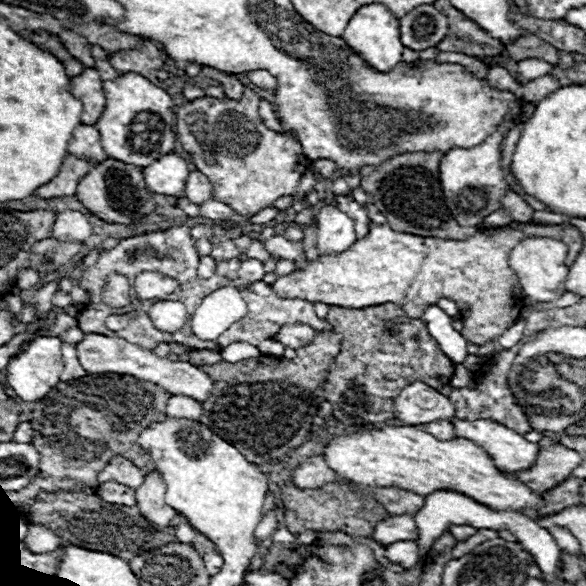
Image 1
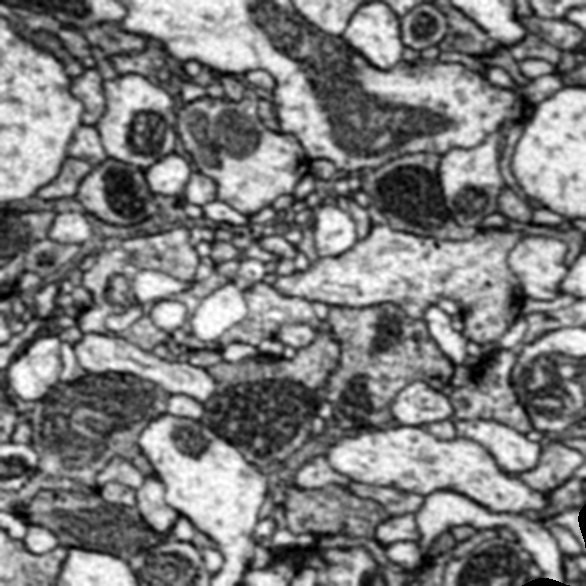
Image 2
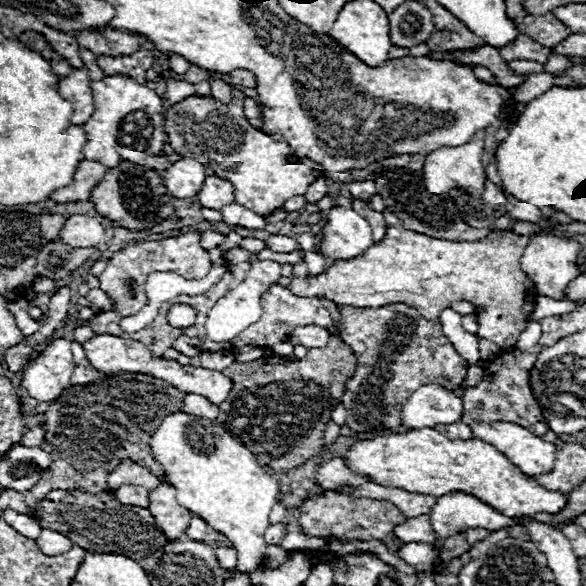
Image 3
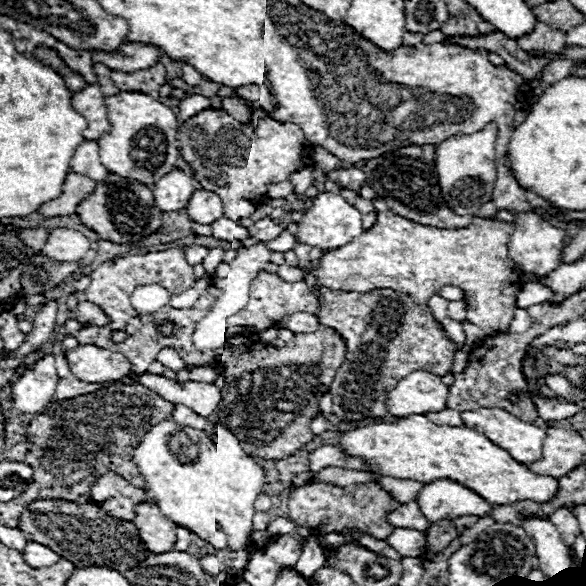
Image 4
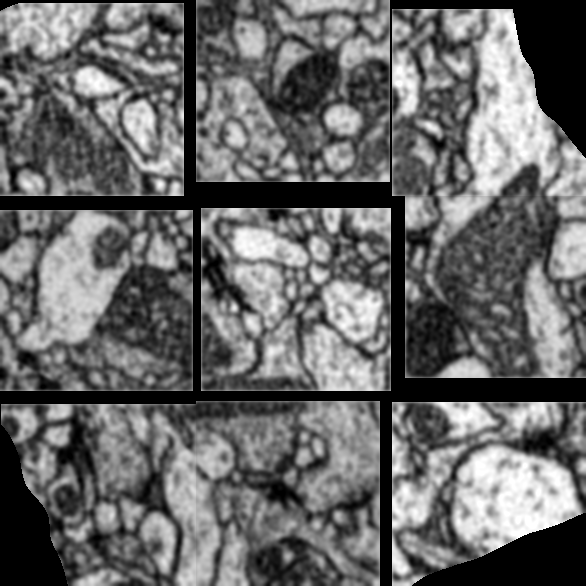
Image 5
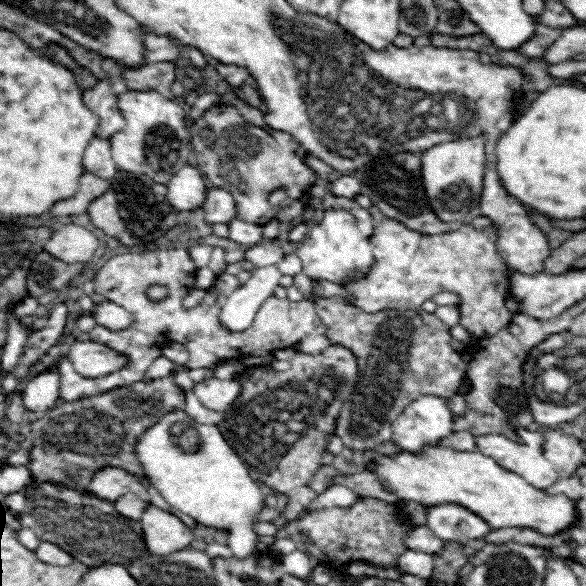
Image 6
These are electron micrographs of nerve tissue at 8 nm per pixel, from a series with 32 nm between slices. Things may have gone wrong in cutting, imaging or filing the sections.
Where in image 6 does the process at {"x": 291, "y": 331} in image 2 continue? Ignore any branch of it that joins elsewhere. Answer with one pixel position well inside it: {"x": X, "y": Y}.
{"x": 312, "y": 345}

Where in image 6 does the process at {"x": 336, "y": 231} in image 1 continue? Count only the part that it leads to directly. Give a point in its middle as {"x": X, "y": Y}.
{"x": 331, "y": 251}

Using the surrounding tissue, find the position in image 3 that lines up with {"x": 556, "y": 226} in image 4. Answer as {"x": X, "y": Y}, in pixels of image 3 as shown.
{"x": 568, "y": 240}

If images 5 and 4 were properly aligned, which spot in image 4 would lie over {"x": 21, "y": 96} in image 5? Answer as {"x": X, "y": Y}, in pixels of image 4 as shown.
{"x": 20, "y": 463}

